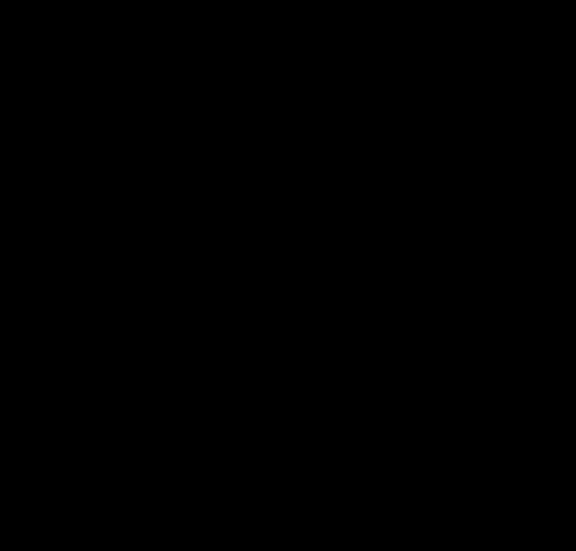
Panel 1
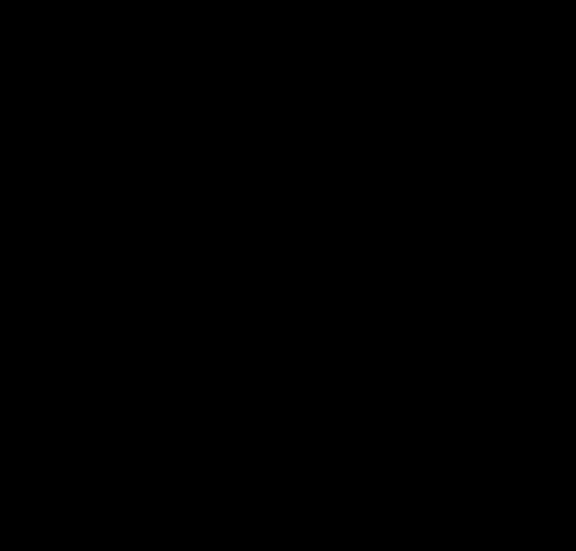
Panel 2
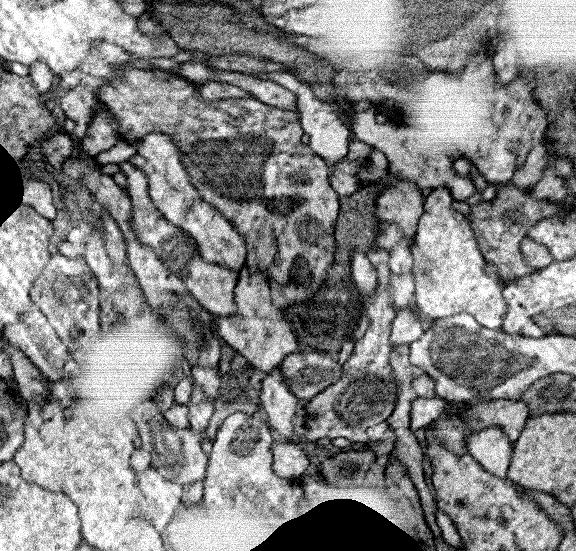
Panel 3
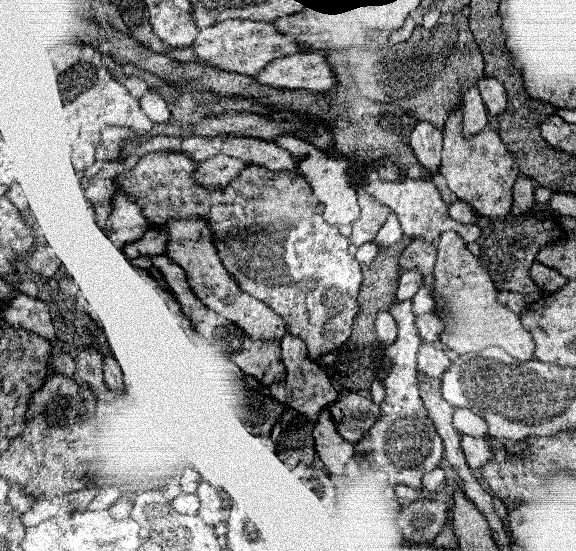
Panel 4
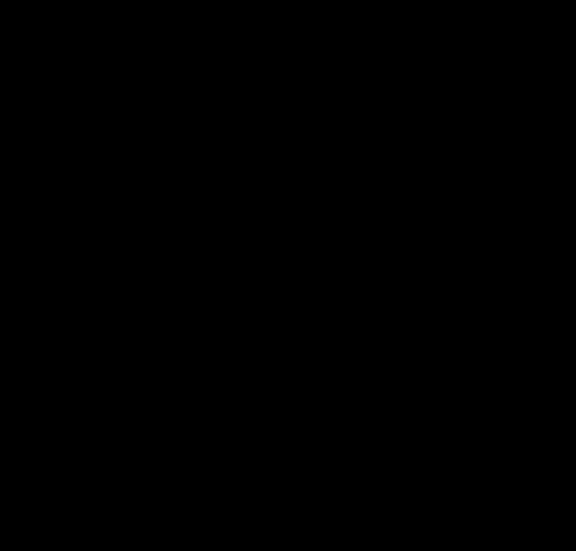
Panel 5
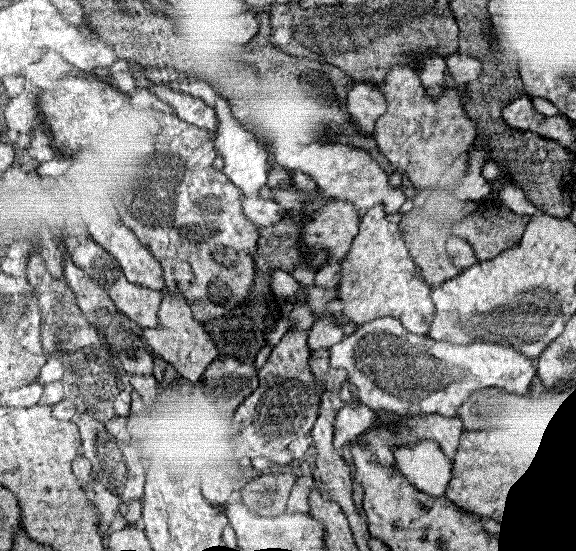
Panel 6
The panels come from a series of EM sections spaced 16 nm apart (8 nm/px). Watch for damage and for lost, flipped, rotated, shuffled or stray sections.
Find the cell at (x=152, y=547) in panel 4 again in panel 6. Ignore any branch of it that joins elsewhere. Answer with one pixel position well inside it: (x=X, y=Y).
(x=81, y=468)

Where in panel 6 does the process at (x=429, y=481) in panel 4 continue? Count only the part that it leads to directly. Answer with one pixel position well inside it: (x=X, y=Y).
(x=301, y=446)

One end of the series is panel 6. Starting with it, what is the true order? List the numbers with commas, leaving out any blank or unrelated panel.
6, 3, 4

